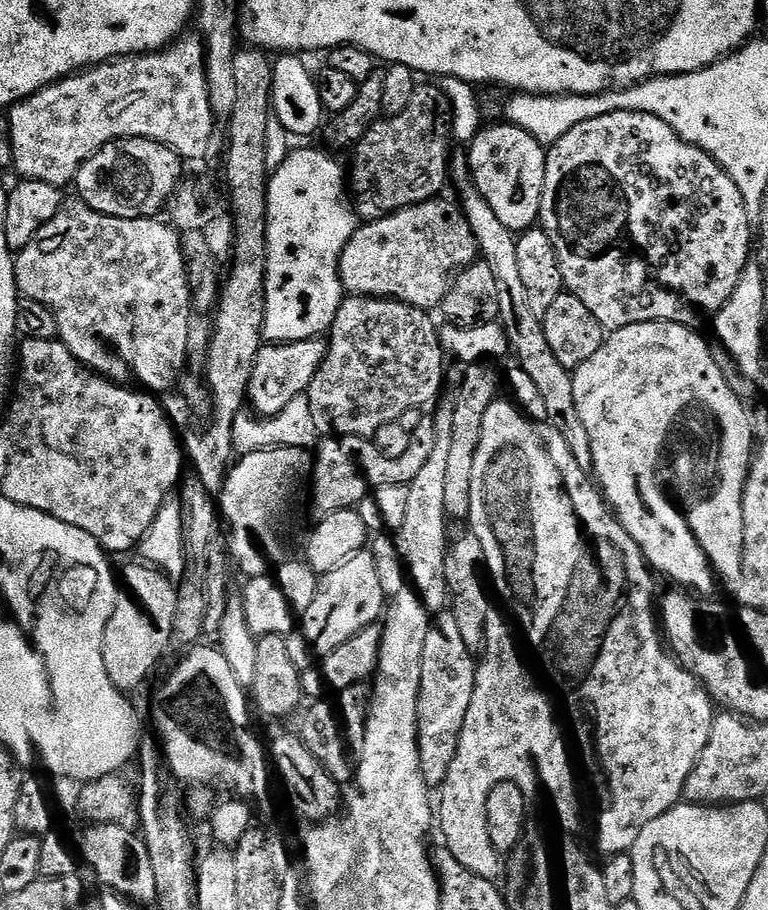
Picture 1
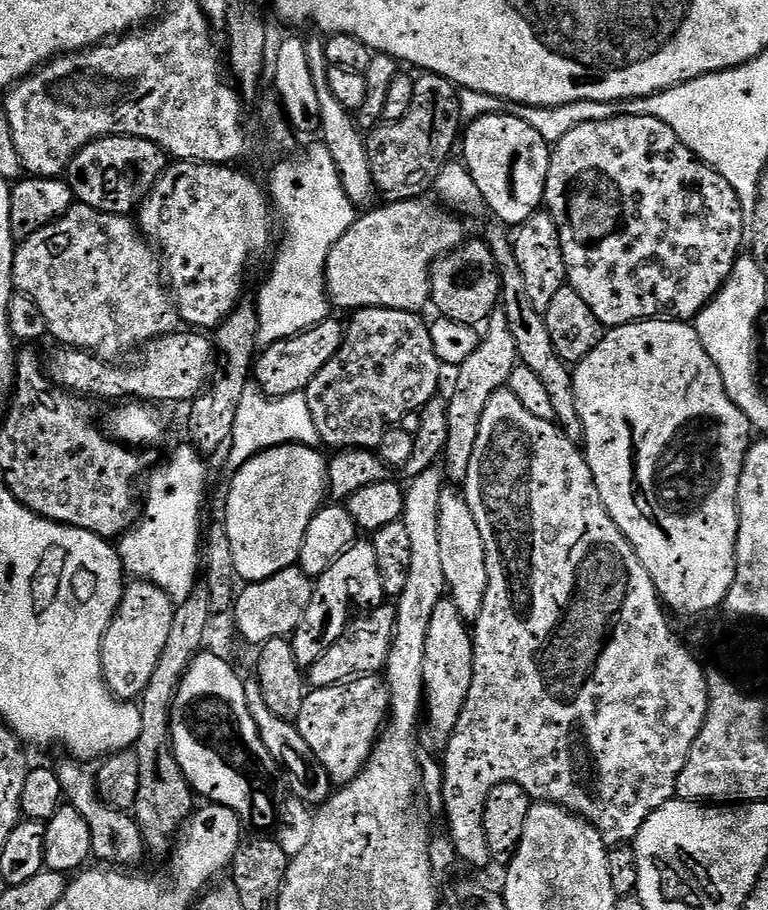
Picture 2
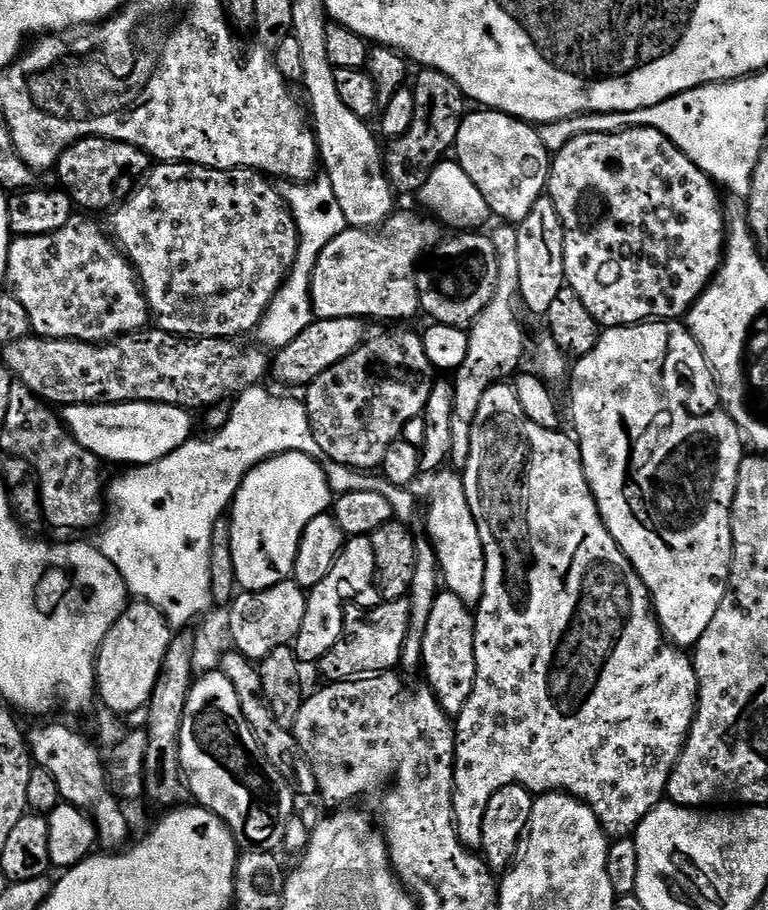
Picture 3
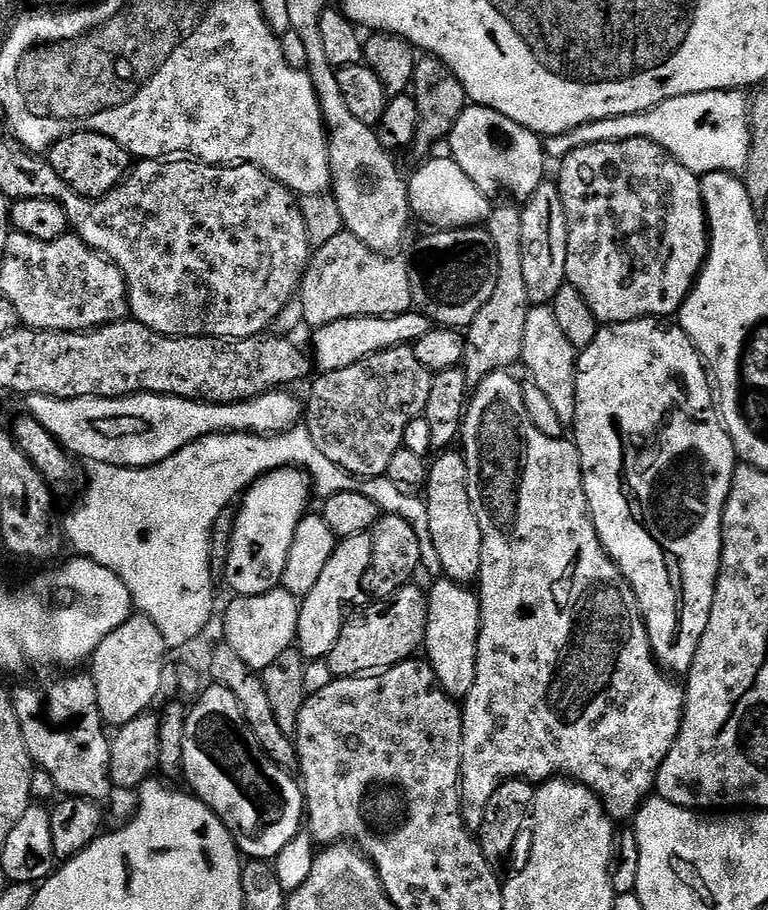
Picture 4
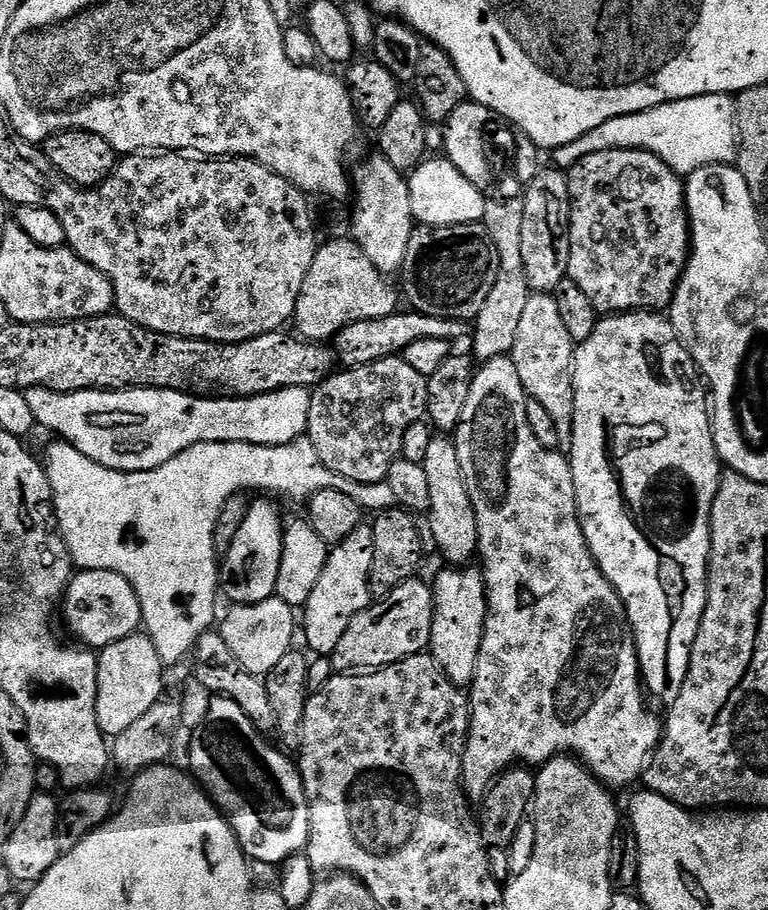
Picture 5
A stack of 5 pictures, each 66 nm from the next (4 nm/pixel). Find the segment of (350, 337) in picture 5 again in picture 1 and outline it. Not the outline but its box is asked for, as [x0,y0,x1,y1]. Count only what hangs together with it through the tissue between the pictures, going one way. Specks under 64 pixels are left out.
[247,336,328,418]

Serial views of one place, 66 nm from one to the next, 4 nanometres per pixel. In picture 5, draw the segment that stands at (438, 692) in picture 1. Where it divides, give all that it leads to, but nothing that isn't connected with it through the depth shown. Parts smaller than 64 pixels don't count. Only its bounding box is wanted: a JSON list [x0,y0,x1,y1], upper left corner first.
[428,566,488,689]

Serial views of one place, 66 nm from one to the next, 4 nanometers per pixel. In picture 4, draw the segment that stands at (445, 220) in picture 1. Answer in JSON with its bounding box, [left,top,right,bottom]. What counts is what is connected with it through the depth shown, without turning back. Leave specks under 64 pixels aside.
[298,230,413,330]

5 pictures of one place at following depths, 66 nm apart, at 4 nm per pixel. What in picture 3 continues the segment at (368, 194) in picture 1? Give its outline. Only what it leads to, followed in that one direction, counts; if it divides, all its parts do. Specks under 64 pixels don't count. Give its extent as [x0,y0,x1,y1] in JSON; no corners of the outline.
[383,68,466,193]

